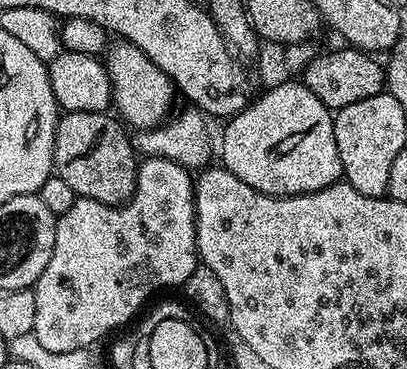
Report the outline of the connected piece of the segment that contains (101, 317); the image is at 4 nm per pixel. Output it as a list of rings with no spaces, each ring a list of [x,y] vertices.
[[[145,156],[136,167],[136,190],[132,192],[132,198],[123,205],[103,205],[94,199],[77,197],[74,207],[70,211],[59,214],[56,219],[54,231],[54,251],[50,255],[50,263],[46,263],[46,271],[37,279],[34,286],[34,303],[38,303],[38,312],[34,315],[34,327],[32,334],[37,337],[41,346],[47,351],[68,352],[77,349],[88,349],[95,341],[103,339],[107,333],[115,331],[119,325],[124,325],[144,305],[144,300],[155,289],[168,289],[171,285],[183,286],[184,281],[198,266],[198,254],[196,252],[196,204],[194,203],[194,177],[187,168],[178,162],[168,158]]]

